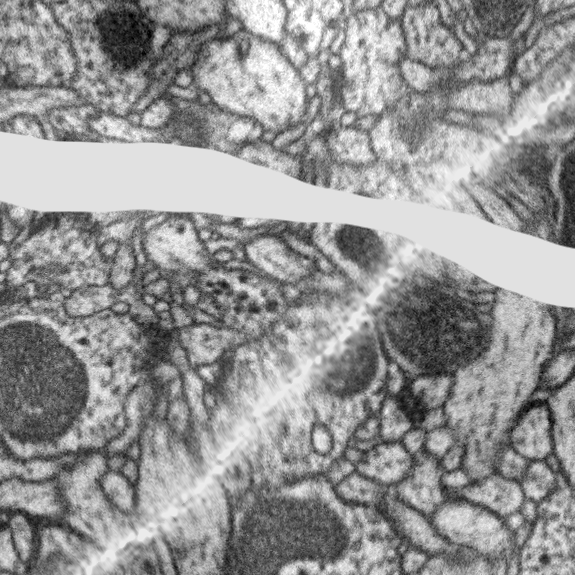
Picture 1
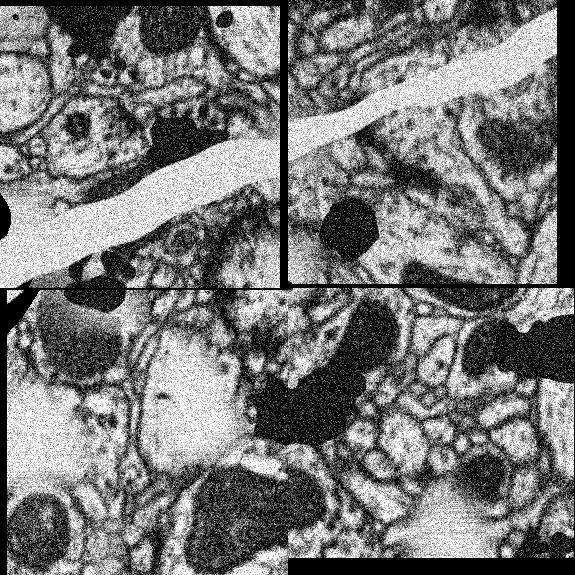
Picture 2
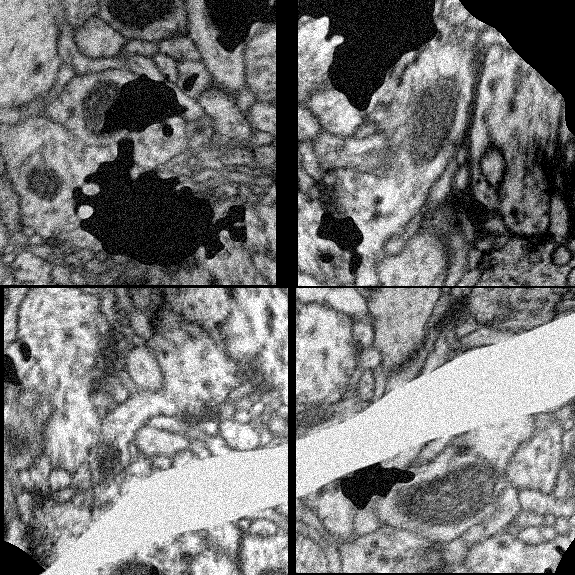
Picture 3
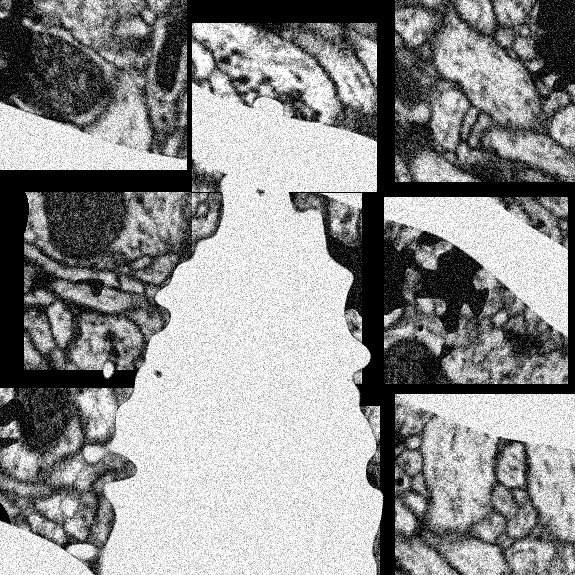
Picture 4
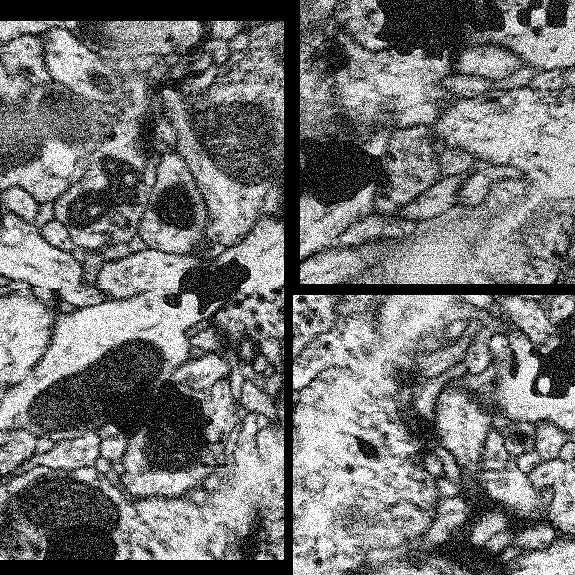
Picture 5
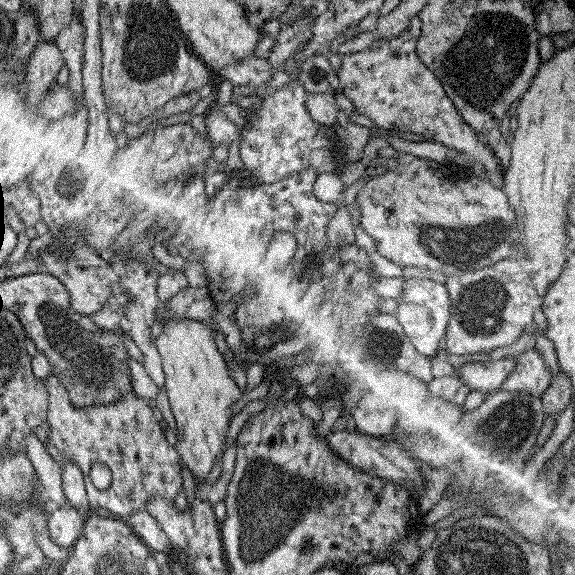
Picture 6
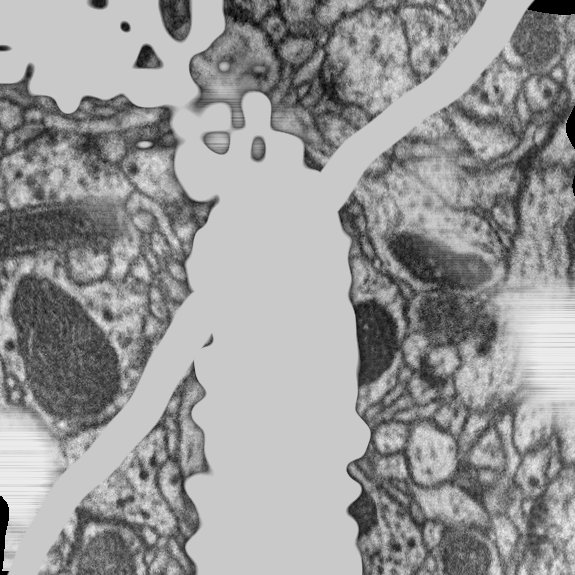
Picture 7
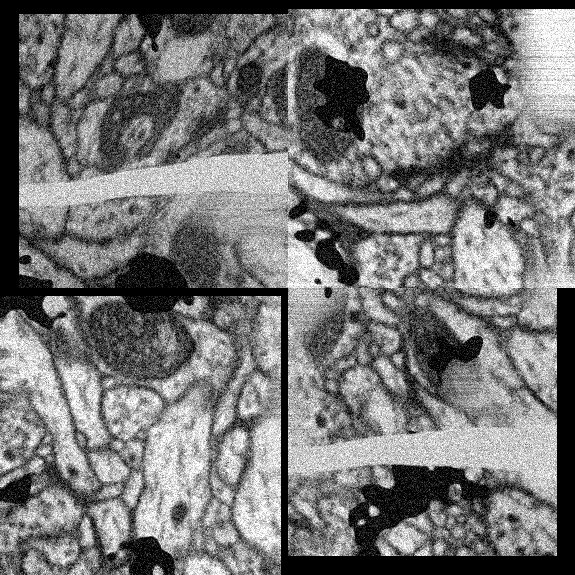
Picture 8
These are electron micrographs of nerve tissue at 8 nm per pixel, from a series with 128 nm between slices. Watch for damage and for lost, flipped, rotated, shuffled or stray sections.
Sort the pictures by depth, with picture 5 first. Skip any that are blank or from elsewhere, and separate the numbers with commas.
5, 8, 4, 1, 7, 2, 6, 3

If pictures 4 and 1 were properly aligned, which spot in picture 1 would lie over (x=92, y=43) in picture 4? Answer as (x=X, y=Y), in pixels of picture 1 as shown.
(x=480, y=301)

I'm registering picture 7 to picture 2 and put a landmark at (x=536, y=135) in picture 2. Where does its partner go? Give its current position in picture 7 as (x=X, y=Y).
(x=507, y=86)

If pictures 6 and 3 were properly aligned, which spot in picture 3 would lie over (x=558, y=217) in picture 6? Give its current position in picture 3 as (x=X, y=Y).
(x=0, y=158)

